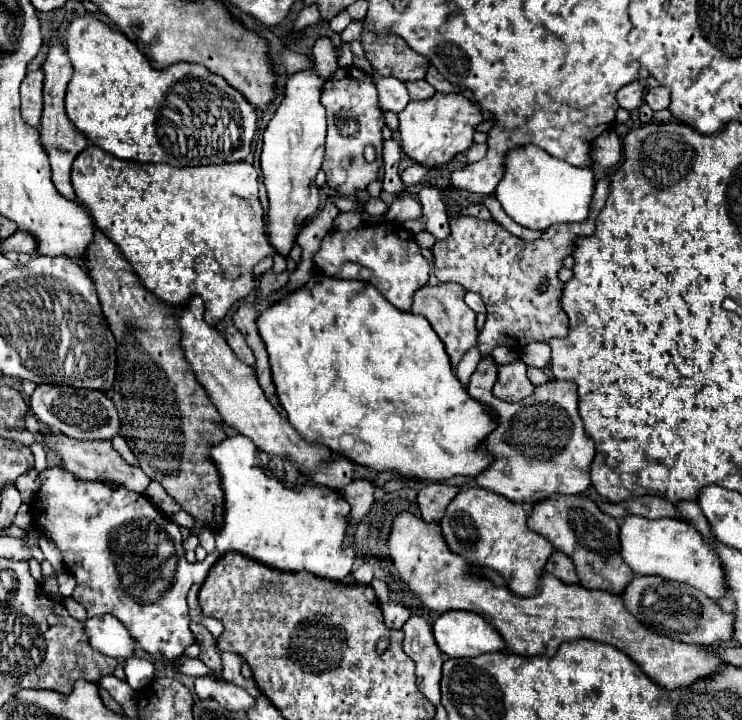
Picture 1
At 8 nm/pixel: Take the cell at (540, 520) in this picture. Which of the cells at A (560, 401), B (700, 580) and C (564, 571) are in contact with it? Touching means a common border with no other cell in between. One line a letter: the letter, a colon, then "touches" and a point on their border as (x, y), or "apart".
A: touches (555, 495)
B: touches (619, 551)
C: touches (571, 560)

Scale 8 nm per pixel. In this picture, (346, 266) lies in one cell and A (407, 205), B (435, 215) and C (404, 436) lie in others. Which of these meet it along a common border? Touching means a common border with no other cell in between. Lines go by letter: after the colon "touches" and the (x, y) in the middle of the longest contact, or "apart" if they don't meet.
A: touches (394, 221)
B: touches (407, 229)
C: touches (373, 286)

